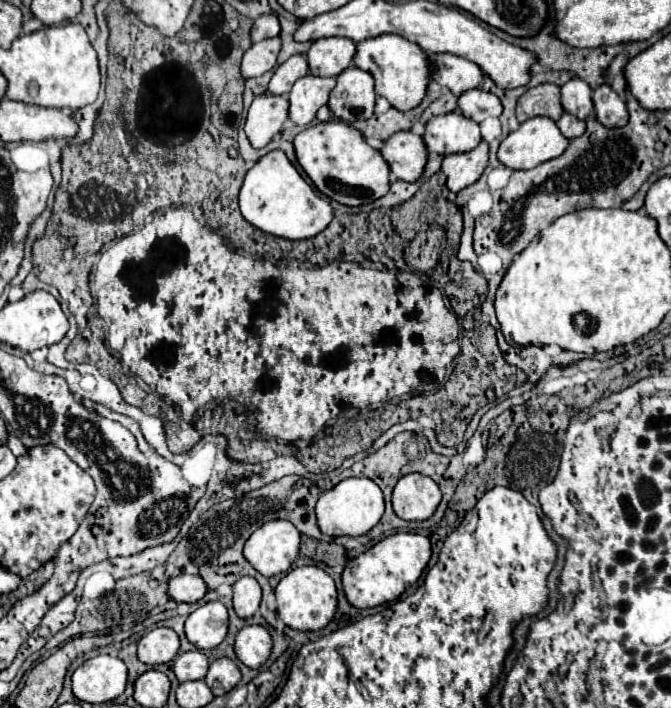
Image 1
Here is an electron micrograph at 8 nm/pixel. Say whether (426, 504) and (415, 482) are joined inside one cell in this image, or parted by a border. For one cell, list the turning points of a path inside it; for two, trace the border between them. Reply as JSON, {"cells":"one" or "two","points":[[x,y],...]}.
{"cells":"one","points":[[416,494]]}

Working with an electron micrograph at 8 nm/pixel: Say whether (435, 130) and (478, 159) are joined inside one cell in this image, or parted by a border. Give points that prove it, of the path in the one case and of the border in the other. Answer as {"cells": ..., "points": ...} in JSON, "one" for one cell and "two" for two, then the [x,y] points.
{"cells":"two","points":[[444,156],[451,155],[454,153],[465,153],[468,151],[472,151],[472,149],[478,147],[478,145],[483,140]]}

